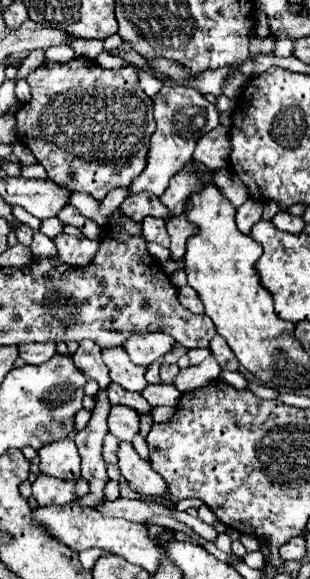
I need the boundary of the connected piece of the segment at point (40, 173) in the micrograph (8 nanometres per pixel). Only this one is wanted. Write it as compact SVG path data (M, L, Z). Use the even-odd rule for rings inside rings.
M41 164L21 166L21 175L26 178L49 179Z

